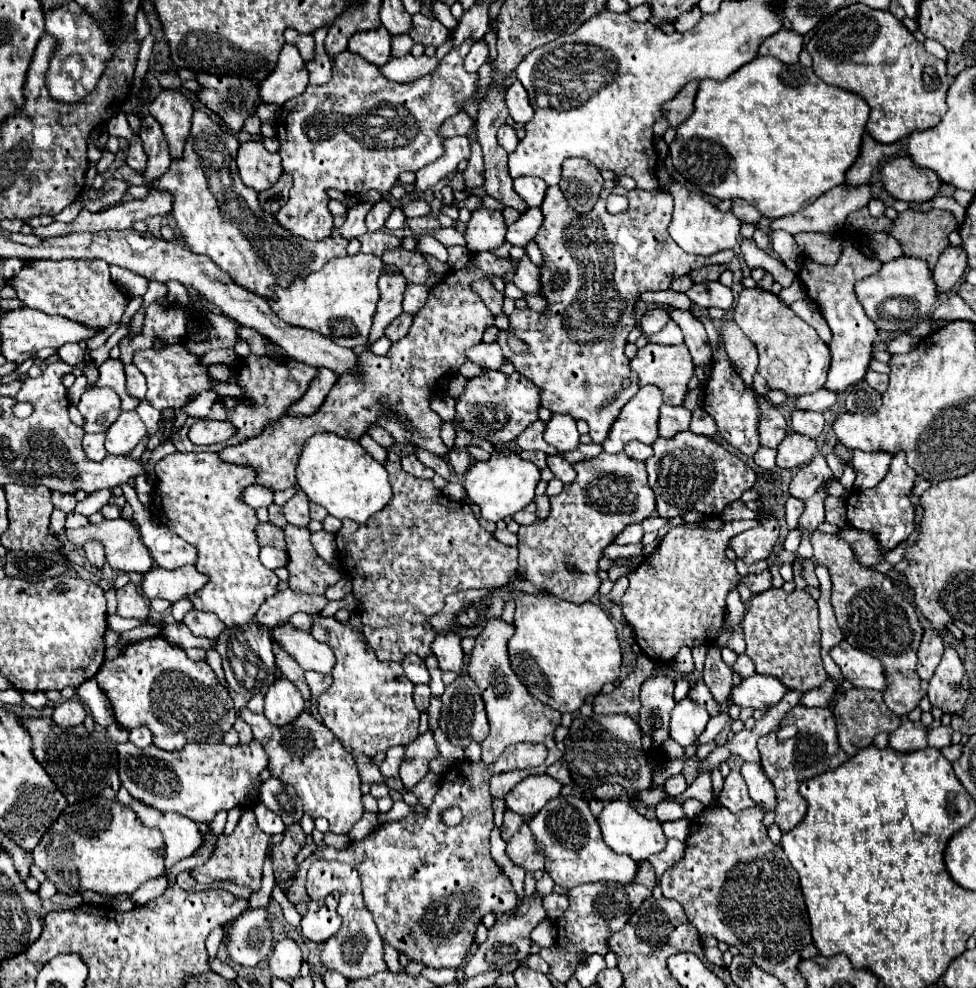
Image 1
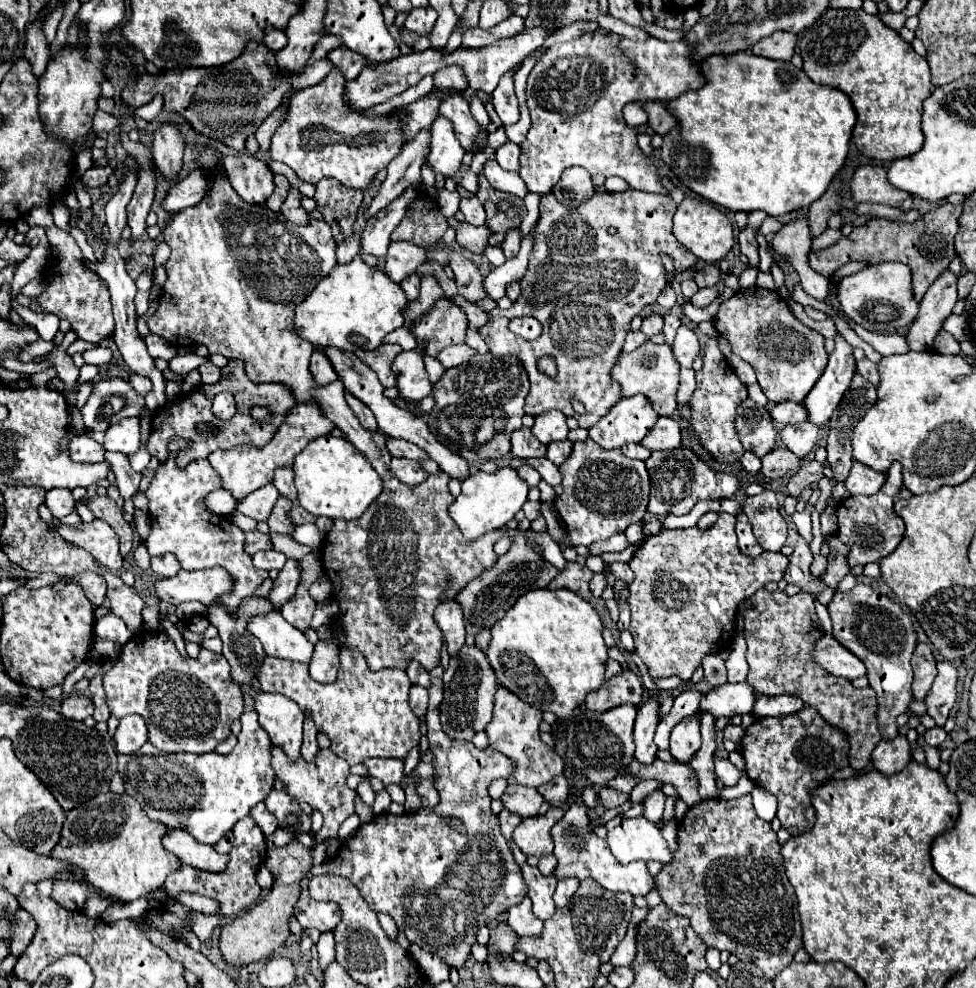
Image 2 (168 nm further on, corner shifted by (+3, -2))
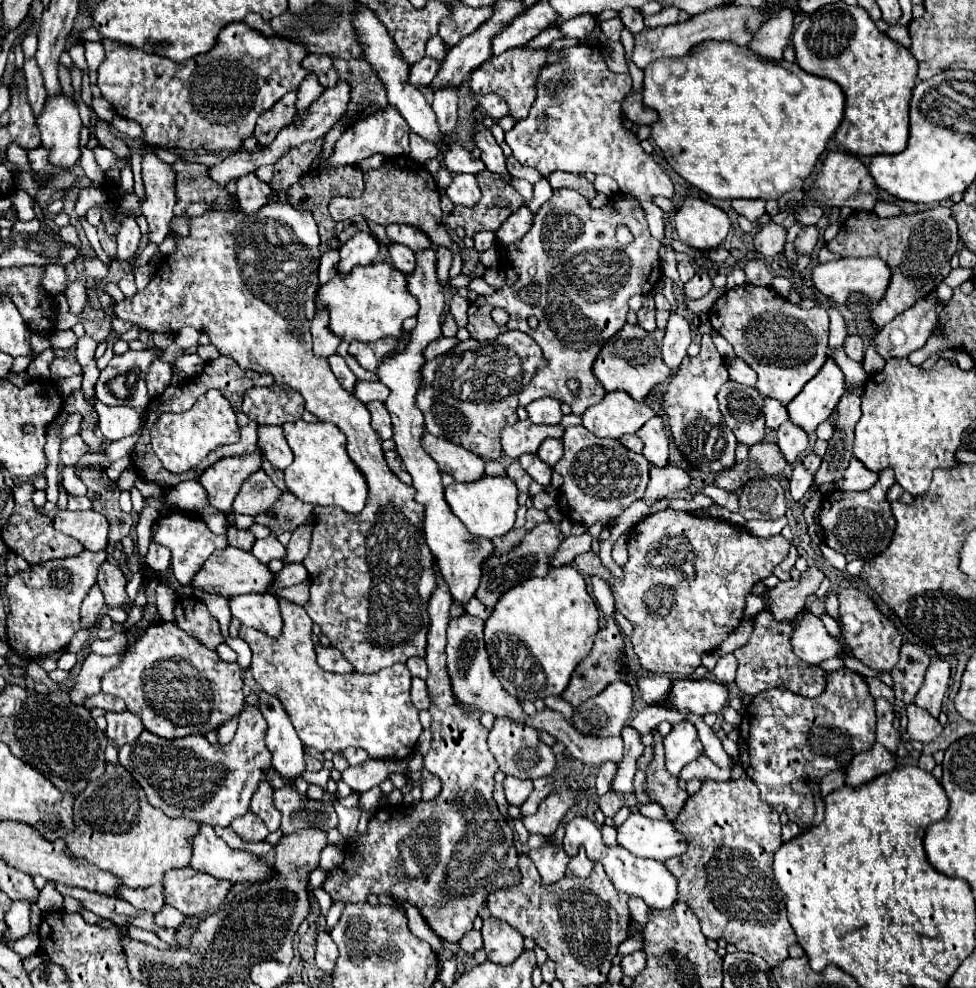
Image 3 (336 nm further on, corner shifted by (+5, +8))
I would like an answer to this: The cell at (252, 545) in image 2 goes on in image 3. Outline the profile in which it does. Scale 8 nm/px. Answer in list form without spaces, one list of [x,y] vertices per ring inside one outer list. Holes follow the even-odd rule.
[[[229,526],[229,530],[227,530],[227,542],[229,542],[229,546],[235,546],[235,548],[251,552],[255,536],[249,530],[237,530],[237,528]]]

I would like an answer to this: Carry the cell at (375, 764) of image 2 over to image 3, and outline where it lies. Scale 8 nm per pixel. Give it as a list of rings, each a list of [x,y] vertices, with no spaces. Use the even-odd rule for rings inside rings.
[[[345,748],[343,752],[339,752],[343,758],[347,758],[349,766],[355,766],[355,764],[361,764],[365,760],[369,760],[369,754],[363,752],[361,748]]]

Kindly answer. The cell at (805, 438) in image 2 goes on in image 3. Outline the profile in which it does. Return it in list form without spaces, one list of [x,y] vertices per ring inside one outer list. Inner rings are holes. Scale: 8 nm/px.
[[[789,420],[777,430],[777,446],[789,464],[793,464],[805,452],[807,442],[807,434]]]

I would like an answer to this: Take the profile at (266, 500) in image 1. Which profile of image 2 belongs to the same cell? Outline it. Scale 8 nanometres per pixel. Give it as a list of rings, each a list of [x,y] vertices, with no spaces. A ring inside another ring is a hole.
[[[215,490],[207,496],[207,508],[219,516],[229,516],[237,510],[237,500],[227,490]]]

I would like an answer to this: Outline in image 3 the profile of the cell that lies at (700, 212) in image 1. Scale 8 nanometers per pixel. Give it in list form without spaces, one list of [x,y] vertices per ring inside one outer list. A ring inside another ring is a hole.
[[[687,198],[675,214],[675,226],[681,242],[711,250],[727,238],[731,220],[721,208],[699,198]]]

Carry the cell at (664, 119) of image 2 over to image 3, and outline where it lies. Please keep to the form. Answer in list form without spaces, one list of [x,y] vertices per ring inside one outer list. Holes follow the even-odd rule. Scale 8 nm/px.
[[[641,90],[637,94],[629,94],[623,100],[623,114],[637,126],[651,126],[651,122],[657,120],[657,112],[643,106]]]

